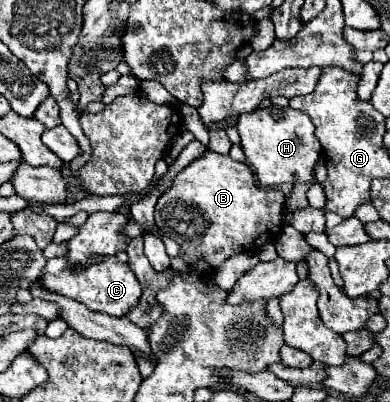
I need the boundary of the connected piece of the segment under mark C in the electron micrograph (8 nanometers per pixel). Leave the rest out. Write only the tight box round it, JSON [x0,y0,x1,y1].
[39,257,141,317]

